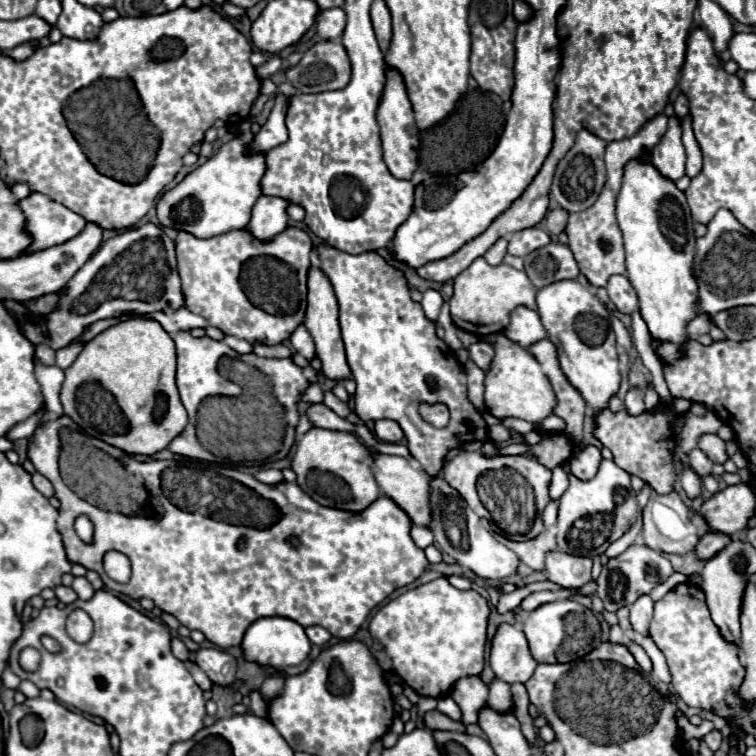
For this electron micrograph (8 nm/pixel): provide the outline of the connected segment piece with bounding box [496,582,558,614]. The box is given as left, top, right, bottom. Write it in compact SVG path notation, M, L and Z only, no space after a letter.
M534 582L534 584L528 584L528 586L524 586L524 588L514 590L512 594L502 594L500 600L498 600L498 604L496 604L498 614L506 614L506 612L518 608L520 602L522 602L528 594L538 592L538 590L558 590L558 586L552 584L552 582Z

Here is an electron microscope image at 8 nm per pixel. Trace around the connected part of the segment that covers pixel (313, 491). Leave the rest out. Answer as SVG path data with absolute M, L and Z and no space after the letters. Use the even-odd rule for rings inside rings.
M314 426L298 440L292 470L298 476L298 486L318 504L346 512L362 512L382 494L372 474L372 462L374 452L358 436Z

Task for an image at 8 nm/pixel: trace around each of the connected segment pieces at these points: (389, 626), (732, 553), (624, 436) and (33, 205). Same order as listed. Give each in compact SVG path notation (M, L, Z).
M444 576L412 588L402 596L384 604L370 620L370 634L384 646L386 654L392 658L394 672L412 686L420 696L442 698L450 692L452 684L462 676L480 674L484 666L484 646L486 646L486 626L488 626L488 602L474 590L458 590Z
M734 540L716 558L712 558L702 570L702 592L706 594L706 604L708 604L712 622L722 632L722 638L730 644L740 642L740 608L742 608L742 594L744 594L746 580L748 580L748 576L738 574L734 568L734 558L738 556L740 546L744 546L744 542Z
M672 398L672 404L658 406L656 410L644 410L638 416L632 416L628 410L612 412L610 408L604 408L598 412L598 416L592 416L594 420L594 438L602 442L612 452L612 460L624 468L628 474L642 478L654 492L658 494L670 494L674 490L676 470L674 470L674 448L676 448L676 434L672 428L672 422L678 420L678 416L684 416L690 408L690 400L678 400Z
M32 192L28 198L20 200L20 208L26 214L26 230L34 238L28 254L64 244L78 236L86 226L86 220L80 214L68 210L66 206L50 200L40 192Z

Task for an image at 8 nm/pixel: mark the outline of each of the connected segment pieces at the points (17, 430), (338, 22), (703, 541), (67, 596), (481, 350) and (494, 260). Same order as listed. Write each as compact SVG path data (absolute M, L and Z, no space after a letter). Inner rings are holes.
M40 410L40 412L34 414L34 416L30 416L30 418L24 420L22 424L16 424L14 428L10 428L10 432L6 432L6 438L12 440L12 442L14 442L14 440L20 440L20 438L30 438L30 436L34 434L34 430L36 430L36 426L38 426L42 414L44 414L44 410Z
M330 8L324 10L318 16L318 36L322 40L334 40L340 38L346 26L346 14L342 8Z
M708 532L704 538L700 538L700 542L696 546L698 558L714 556L718 550L722 550L722 544L726 544L726 540L732 540L732 536L726 536L720 532Z
M56 586L54 592L56 592L56 598L58 598L60 602L64 602L64 604L70 604L70 602L74 602L74 600L78 598L76 592L74 592L72 588L68 588L68 586Z
M476 342L470 346L470 358L476 362L478 368L482 368L486 372L486 368L490 368L490 360L494 358L494 348L488 342Z
M500 238L500 240L498 240L494 246L490 246L490 250L484 254L486 262L492 264L492 266L500 264L502 258L504 258L504 254L506 254L506 246L508 246L508 240L506 240L506 238Z

